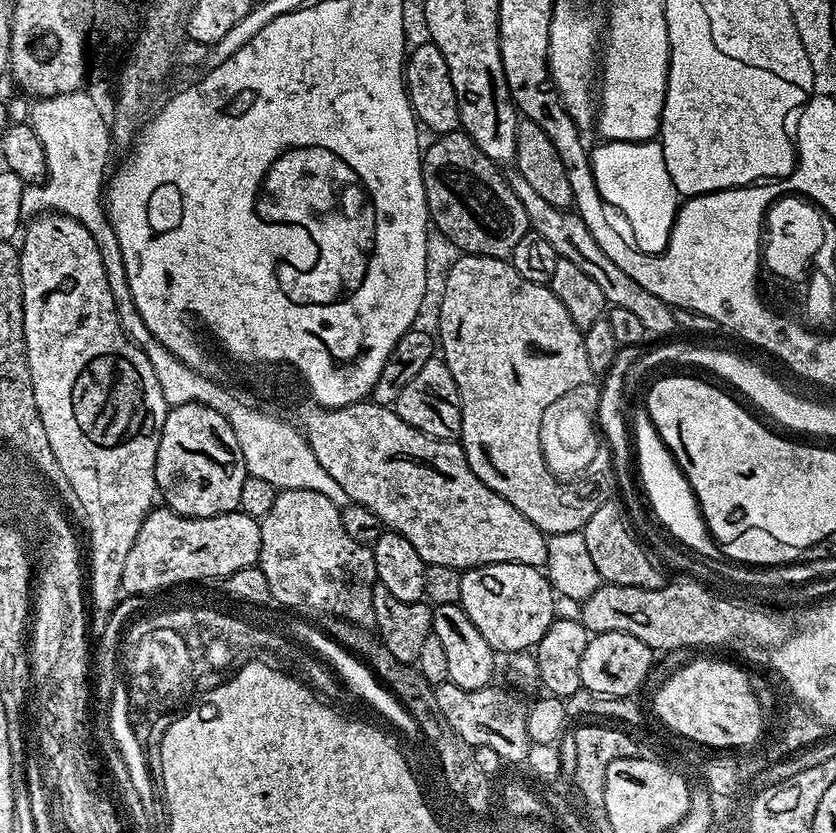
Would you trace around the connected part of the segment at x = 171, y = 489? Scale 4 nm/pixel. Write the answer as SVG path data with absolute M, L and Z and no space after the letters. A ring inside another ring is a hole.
M205 404L169 407L158 442L156 486L163 503L183 516L210 518L240 507L248 467L230 422Z

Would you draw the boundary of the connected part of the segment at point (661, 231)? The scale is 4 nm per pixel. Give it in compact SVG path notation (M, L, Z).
M651 138L641 142L603 141L598 144L589 151L589 164L599 196L603 198L607 207L614 210L616 208L626 218L630 228L630 239L636 248L643 253L663 255L668 249L673 222L676 220L676 213L679 212L680 195L673 185L669 171L666 170L665 155L662 153L660 142Z

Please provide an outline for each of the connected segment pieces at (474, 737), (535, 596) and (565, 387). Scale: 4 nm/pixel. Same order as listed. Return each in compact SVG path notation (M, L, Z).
M451 682L437 683L434 688L436 709L444 723L473 748L490 746L494 754L504 762L513 762L523 757L530 744L528 738L528 708L519 700L515 691L507 687L463 689Z
M483 564L460 572L458 603L495 650L535 649L557 615L556 601L553 585L540 568L525 564Z
M467 254L457 257L444 280L444 293L440 296L440 317L436 320L435 331L438 333L439 343L440 340L444 343L442 358L460 395L458 443L464 449L470 470L474 470L474 474L478 474L478 478L486 482L486 486L504 496L506 502L526 514L526 518L530 518L530 522L534 522L540 532L549 537L579 532L594 514L594 510L598 510L598 506L602 506L613 495L612 452L605 441L600 438L592 440L596 464L579 469L577 476L580 477L573 484L565 483L564 489L558 490L558 494L548 494L544 486L542 490L538 490L534 484L522 484L522 480L514 476L512 464L541 464L546 459L538 458L538 454L534 454L532 450L526 450L524 454L522 446L516 444L516 416L528 414L536 420L536 414L546 414L555 400L590 383L594 377L594 371L586 358L584 332L570 318L570 314L566 314L566 306L558 302L549 285L535 284L522 278L522 274L518 274L518 270L514 270L507 259Z

